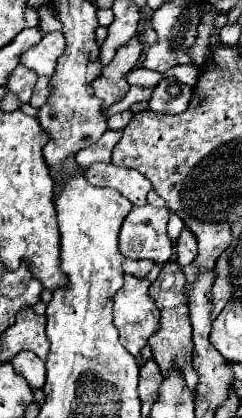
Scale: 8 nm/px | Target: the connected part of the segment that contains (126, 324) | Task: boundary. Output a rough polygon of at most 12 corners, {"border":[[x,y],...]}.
{"border":[[125,274],[113,298],[119,340],[139,358],[159,328],[151,282]]}

